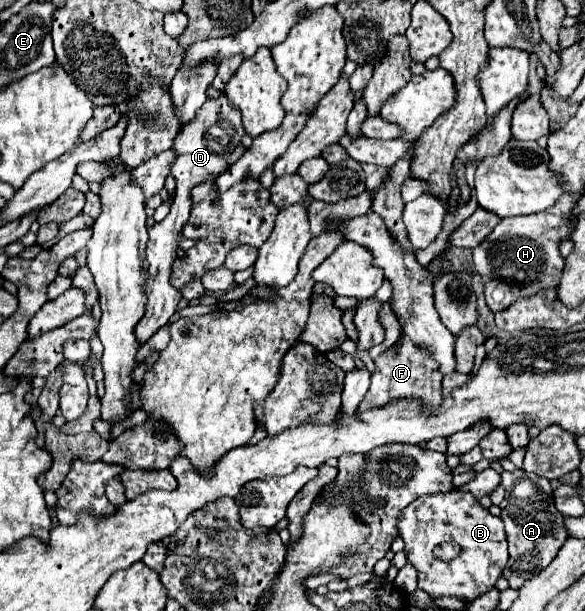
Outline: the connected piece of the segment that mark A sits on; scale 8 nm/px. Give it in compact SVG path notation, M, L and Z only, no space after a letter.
M513 470L501 474L501 484L507 492L501 502L501 520L509 542L509 562L503 568L503 578L509 580L509 588L519 590L525 580L541 572L557 556L559 548L567 540L567 530L563 526L563 516L559 516L551 500L553 488L547 478L525 470Z

